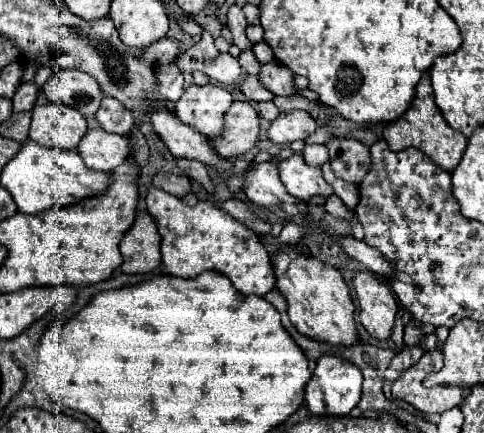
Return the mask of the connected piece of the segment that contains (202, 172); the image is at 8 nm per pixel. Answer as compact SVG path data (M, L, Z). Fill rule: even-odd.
M180 158L178 160L178 166L184 170L184 174L192 180L198 180L198 182L210 193L214 194L214 186L210 176L208 176L208 170L202 162L194 162L194 160L186 160L186 158Z

